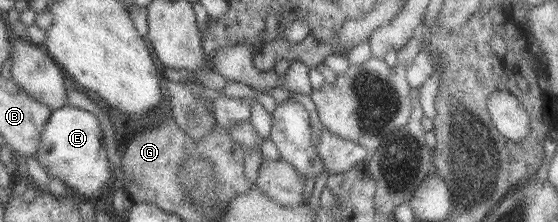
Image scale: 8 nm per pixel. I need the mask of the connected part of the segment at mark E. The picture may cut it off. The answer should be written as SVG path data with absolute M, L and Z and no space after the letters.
M65 104L51 110L43 124L33 158L47 175L57 177L68 190L77 192L83 199L95 200L103 186L114 179L113 168L105 152L103 132L96 117L82 108Z

